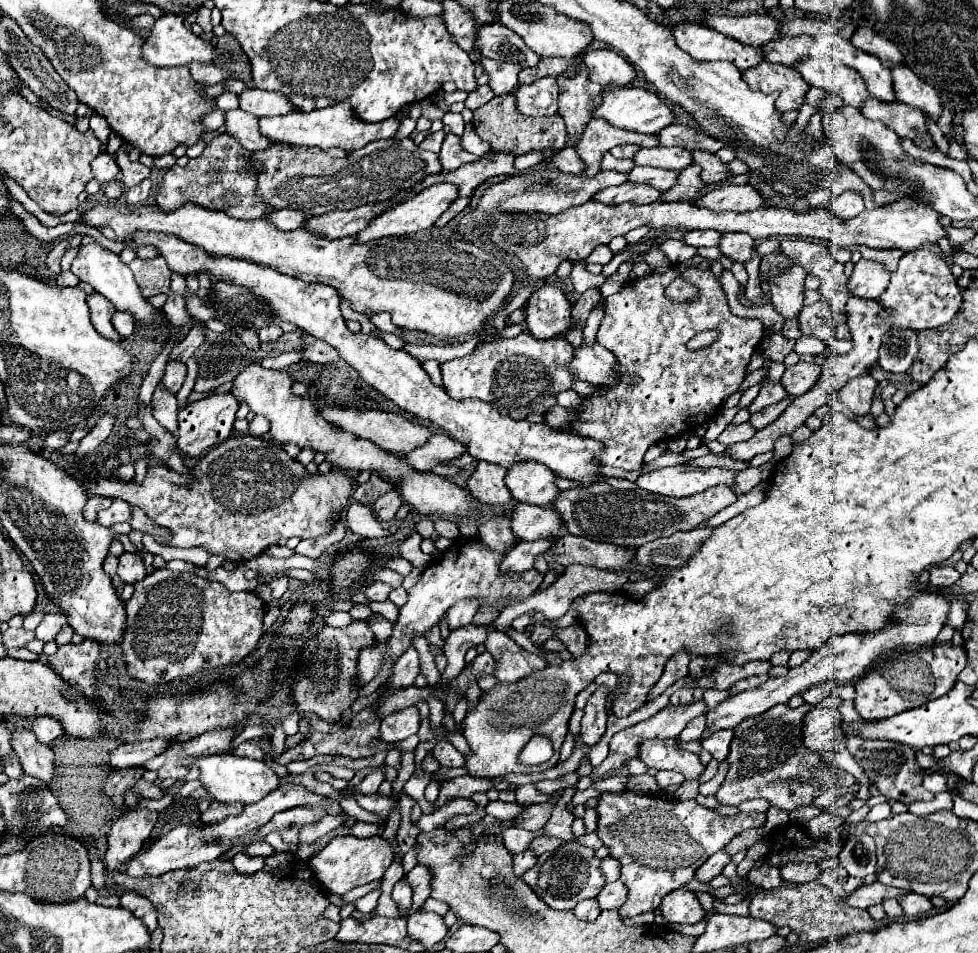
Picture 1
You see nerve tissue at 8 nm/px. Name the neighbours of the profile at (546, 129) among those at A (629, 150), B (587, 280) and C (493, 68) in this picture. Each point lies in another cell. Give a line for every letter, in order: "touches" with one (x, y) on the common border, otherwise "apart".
A: apart
B: apart
C: touches (502, 94)

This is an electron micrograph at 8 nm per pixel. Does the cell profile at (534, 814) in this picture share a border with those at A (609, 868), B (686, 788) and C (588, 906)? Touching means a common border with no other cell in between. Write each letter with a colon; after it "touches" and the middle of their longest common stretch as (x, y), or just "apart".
A: apart
B: apart
C: apart

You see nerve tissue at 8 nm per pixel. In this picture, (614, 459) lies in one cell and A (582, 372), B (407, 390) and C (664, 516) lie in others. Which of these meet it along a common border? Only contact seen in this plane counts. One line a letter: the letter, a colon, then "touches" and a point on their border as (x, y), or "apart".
A: touches (617, 363)
B: touches (593, 439)
C: apart

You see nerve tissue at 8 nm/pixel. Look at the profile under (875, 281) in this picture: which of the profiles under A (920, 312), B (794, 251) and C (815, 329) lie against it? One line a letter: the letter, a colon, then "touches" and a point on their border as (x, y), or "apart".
A: touches (886, 287)
B: touches (849, 288)
C: apart

